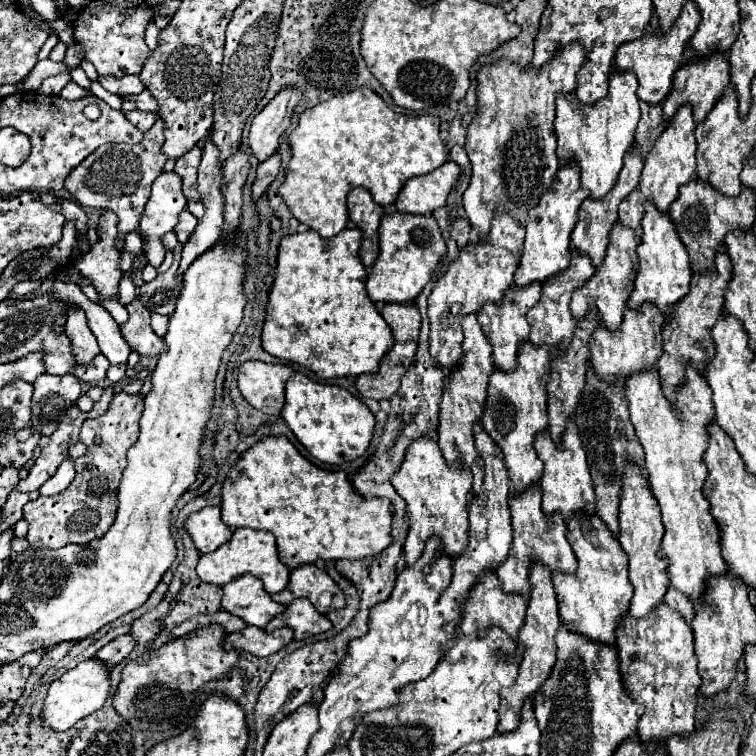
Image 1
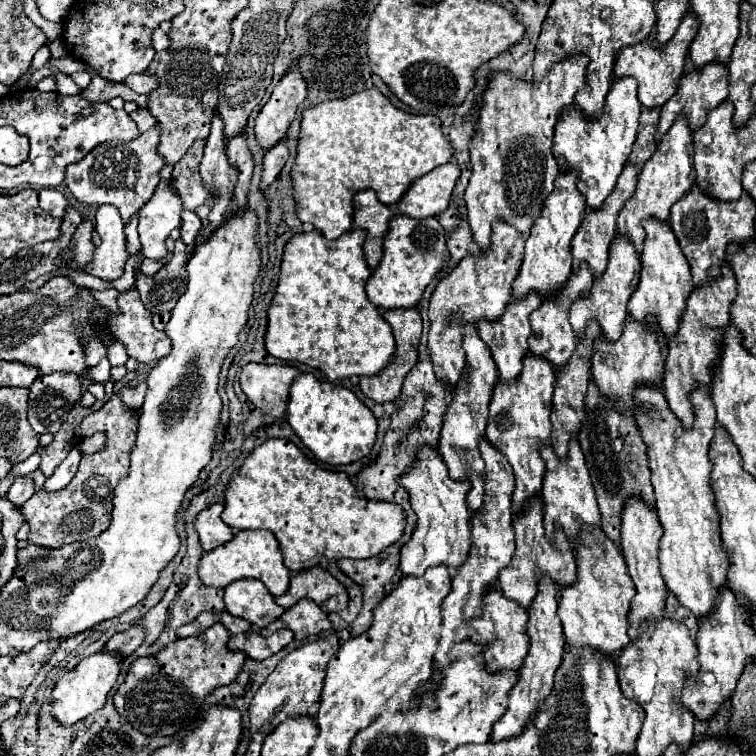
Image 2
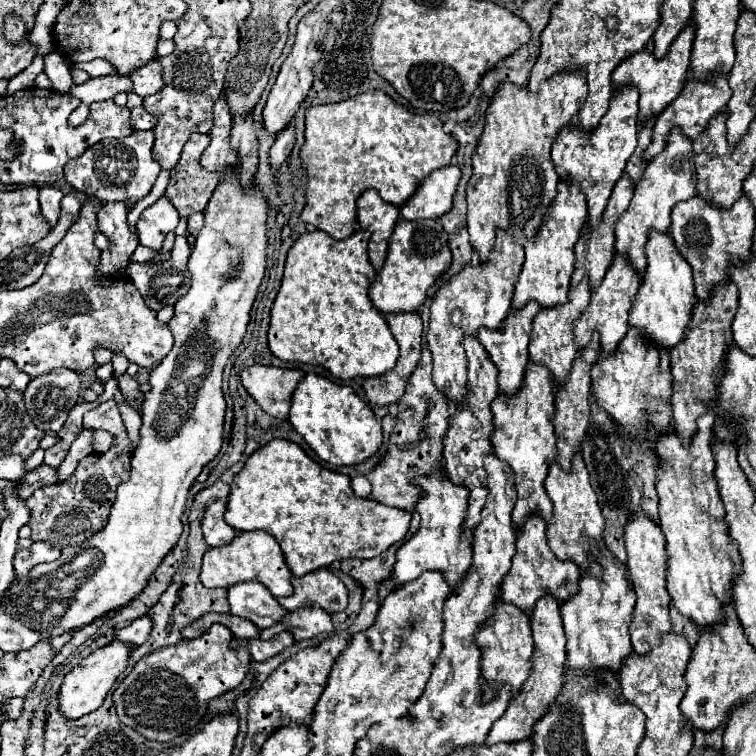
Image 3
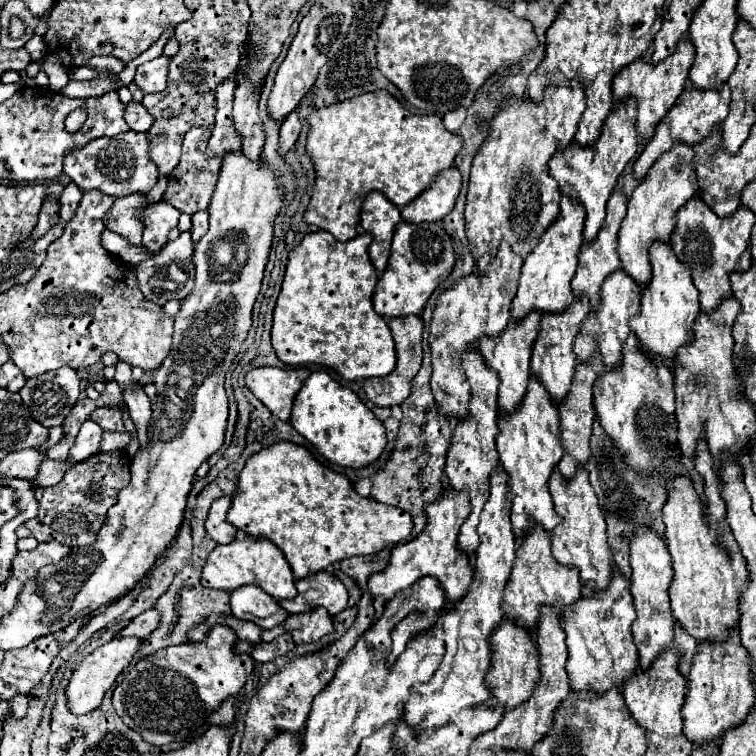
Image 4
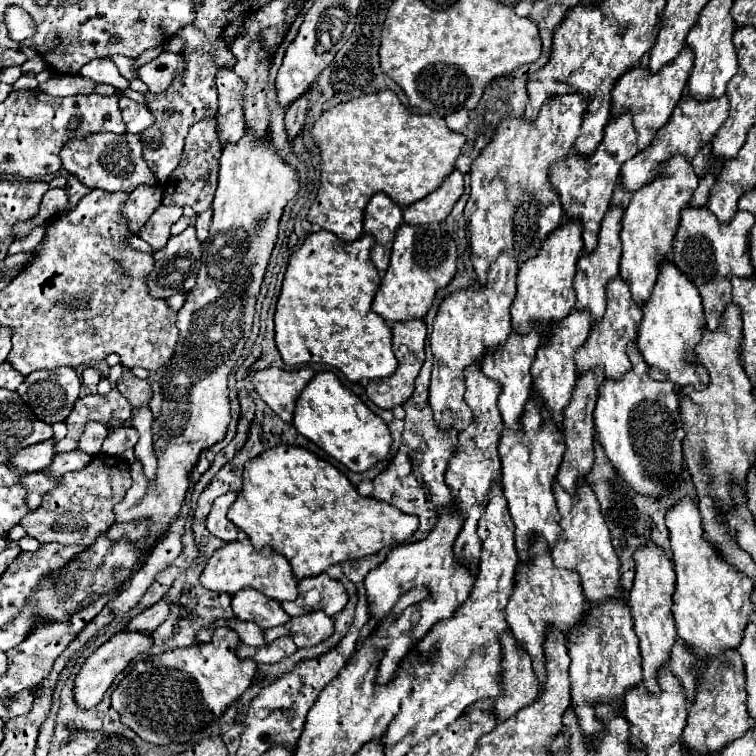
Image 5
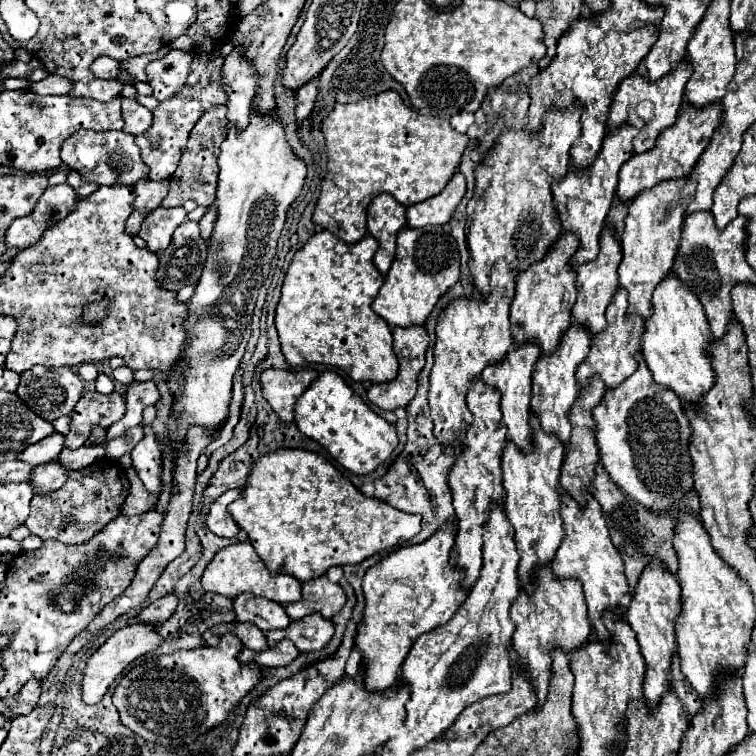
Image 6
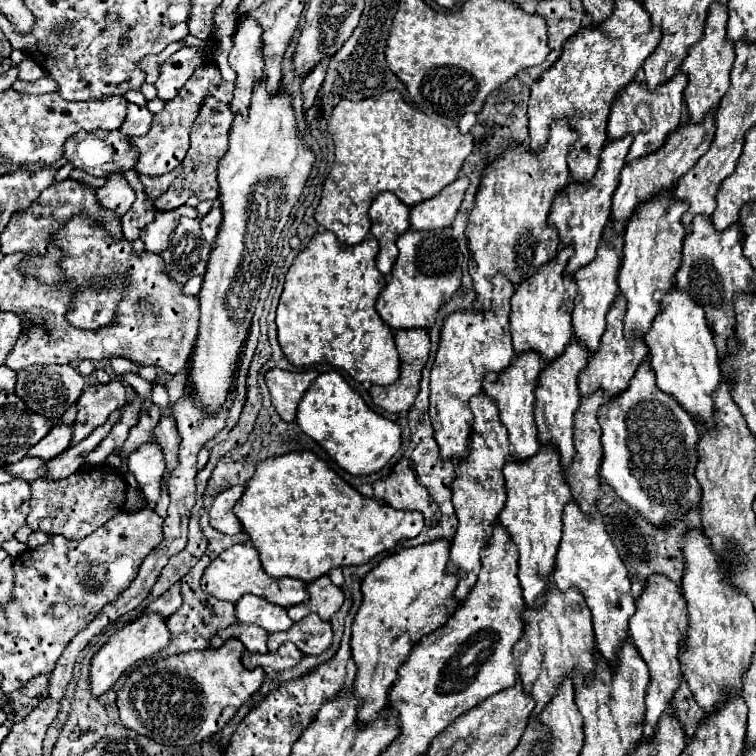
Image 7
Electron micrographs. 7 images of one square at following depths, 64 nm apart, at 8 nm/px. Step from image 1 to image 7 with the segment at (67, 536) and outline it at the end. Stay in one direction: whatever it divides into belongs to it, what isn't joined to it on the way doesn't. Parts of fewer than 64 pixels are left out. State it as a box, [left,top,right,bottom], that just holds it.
[26,464,126,540]

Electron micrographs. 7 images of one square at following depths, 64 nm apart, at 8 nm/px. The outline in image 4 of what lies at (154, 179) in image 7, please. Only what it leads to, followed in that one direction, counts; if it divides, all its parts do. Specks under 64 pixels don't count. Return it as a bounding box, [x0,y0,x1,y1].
[106,192,150,244]

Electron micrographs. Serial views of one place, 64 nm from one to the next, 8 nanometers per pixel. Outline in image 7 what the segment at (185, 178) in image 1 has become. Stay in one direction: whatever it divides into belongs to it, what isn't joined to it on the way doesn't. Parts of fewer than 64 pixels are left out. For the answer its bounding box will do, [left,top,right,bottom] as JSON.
[154,96,234,212]

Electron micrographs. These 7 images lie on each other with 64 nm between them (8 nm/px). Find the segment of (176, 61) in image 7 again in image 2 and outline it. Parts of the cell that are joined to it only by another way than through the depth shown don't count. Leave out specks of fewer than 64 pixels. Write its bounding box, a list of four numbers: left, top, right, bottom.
[124,74,158,94]

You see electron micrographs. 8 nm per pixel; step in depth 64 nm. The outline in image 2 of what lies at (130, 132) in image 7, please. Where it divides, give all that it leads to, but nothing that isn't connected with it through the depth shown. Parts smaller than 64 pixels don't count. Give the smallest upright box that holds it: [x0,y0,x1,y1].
[130,108,156,132]

